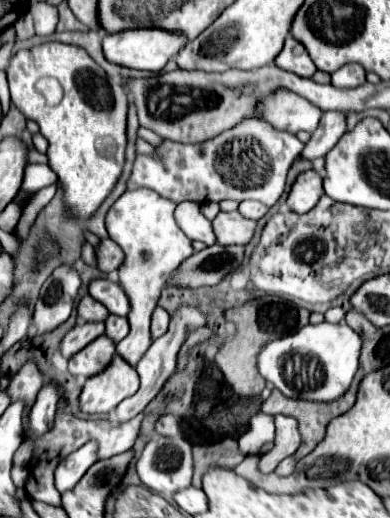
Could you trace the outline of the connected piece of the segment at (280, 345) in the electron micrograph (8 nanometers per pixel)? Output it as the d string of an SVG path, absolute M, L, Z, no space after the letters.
M307 324L291 336L269 342L259 354L259 372L287 398L335 402L351 388L359 368L359 354L361 338L347 324Z

